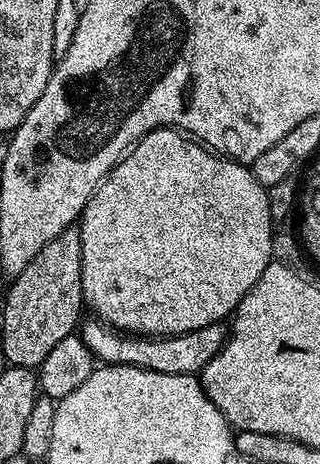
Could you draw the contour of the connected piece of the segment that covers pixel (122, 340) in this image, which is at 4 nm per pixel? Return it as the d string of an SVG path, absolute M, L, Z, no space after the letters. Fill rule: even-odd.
M100 320L82 321L79 336L83 344L92 352L98 363L110 366L138 366L144 370L154 370L164 374L200 375L206 364L225 346L226 327L220 322L207 324L207 328L192 330L186 334L168 336L134 336L114 330Z

